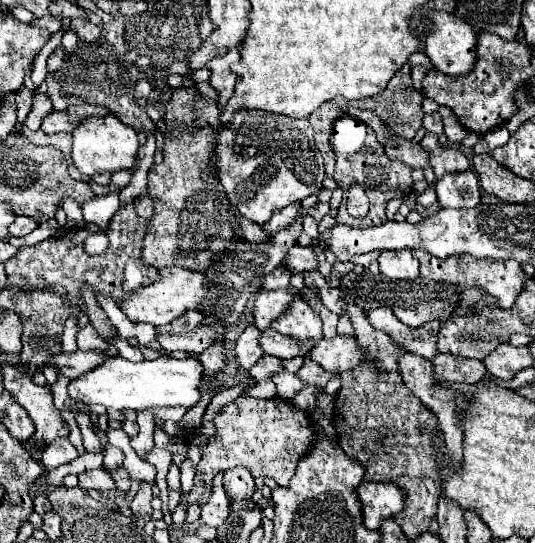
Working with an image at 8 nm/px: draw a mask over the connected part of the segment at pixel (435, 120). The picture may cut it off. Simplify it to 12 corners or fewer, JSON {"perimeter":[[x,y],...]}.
{"perimeter":[[438,113],[424,115],[422,127],[442,135],[442,119]]}

